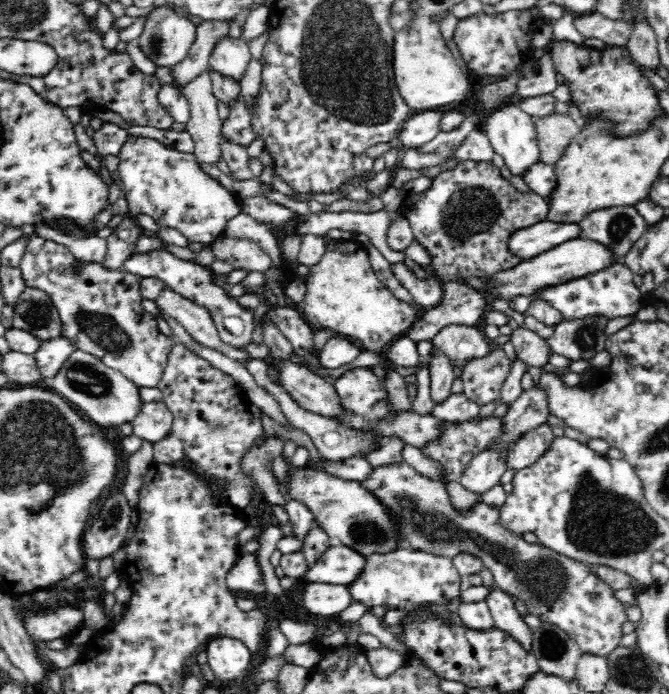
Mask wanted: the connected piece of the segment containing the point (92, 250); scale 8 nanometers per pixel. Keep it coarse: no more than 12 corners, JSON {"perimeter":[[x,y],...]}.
{"perimeter":[[35,227],[36,234],[63,244],[78,260],[103,264],[107,240],[97,235],[76,239]]}

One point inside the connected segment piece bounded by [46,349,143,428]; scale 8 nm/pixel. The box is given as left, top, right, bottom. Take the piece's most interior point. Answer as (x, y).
(105, 396)

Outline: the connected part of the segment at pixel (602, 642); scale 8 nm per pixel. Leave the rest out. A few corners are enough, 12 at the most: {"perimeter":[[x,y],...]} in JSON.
{"perimeter":[[406,461],[362,483],[403,520],[404,548],[466,552],[583,654],[621,644],[627,606],[587,563],[462,517]]}

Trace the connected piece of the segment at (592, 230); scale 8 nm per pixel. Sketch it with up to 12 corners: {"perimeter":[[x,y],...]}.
{"perimeter":[[634,205],[598,209],[580,236],[622,262],[648,223]]}

